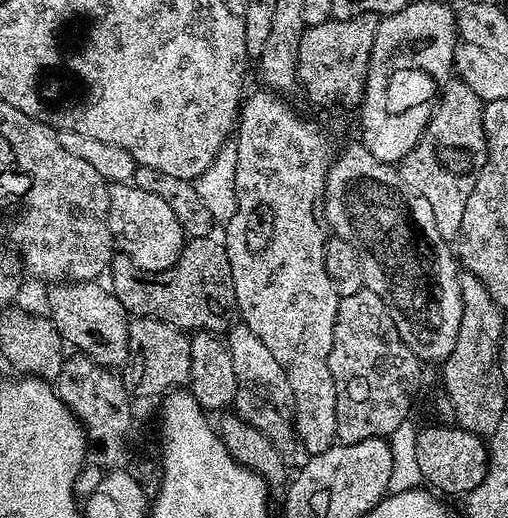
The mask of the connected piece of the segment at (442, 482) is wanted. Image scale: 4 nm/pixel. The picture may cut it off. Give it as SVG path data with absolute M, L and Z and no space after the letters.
M457 426L433 427L422 429L416 436L416 468L429 489L445 497L463 498L486 478L489 445L474 433Z

